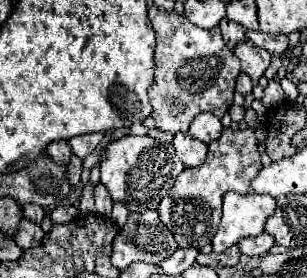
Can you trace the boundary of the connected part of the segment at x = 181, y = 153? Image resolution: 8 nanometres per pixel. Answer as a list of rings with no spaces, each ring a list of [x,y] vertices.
[[[175,134],[173,146],[177,150],[179,160],[185,164],[185,168],[197,168],[203,164],[205,156],[207,156],[207,144],[195,140],[191,134]]]

